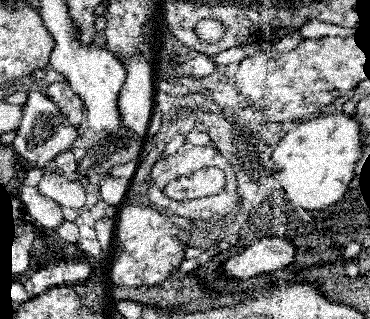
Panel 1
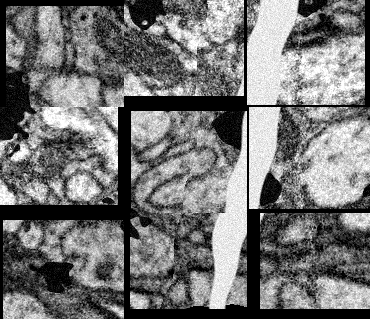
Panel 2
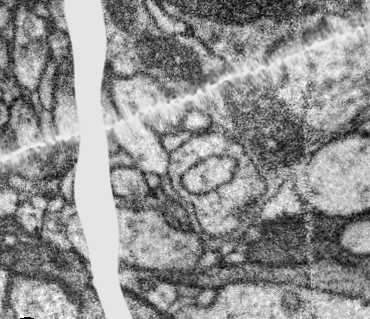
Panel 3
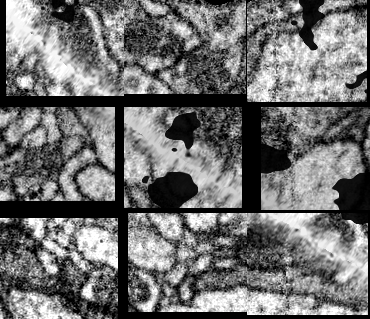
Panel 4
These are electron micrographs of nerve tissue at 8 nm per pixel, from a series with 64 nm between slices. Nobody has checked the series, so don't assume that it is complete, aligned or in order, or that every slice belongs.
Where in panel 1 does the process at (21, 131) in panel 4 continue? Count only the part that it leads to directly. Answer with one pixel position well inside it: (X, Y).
(69, 102)

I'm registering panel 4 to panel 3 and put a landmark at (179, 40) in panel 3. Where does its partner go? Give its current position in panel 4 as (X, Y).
(167, 24)

